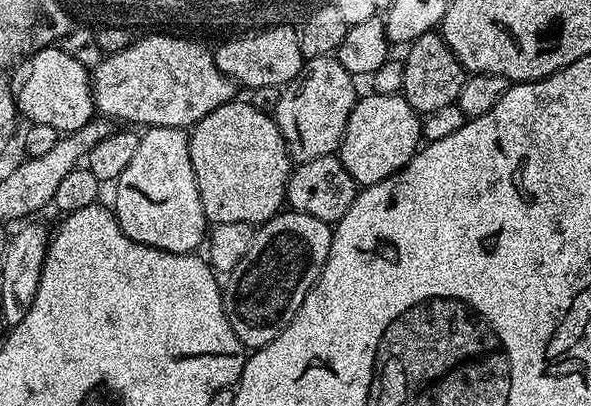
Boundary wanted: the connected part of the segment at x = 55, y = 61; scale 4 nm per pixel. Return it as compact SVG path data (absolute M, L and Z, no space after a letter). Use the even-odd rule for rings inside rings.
M54 45L36 51L28 60L29 72L16 92L17 110L29 123L51 125L59 133L83 129L95 118L93 80L90 68L84 67L62 47Z

